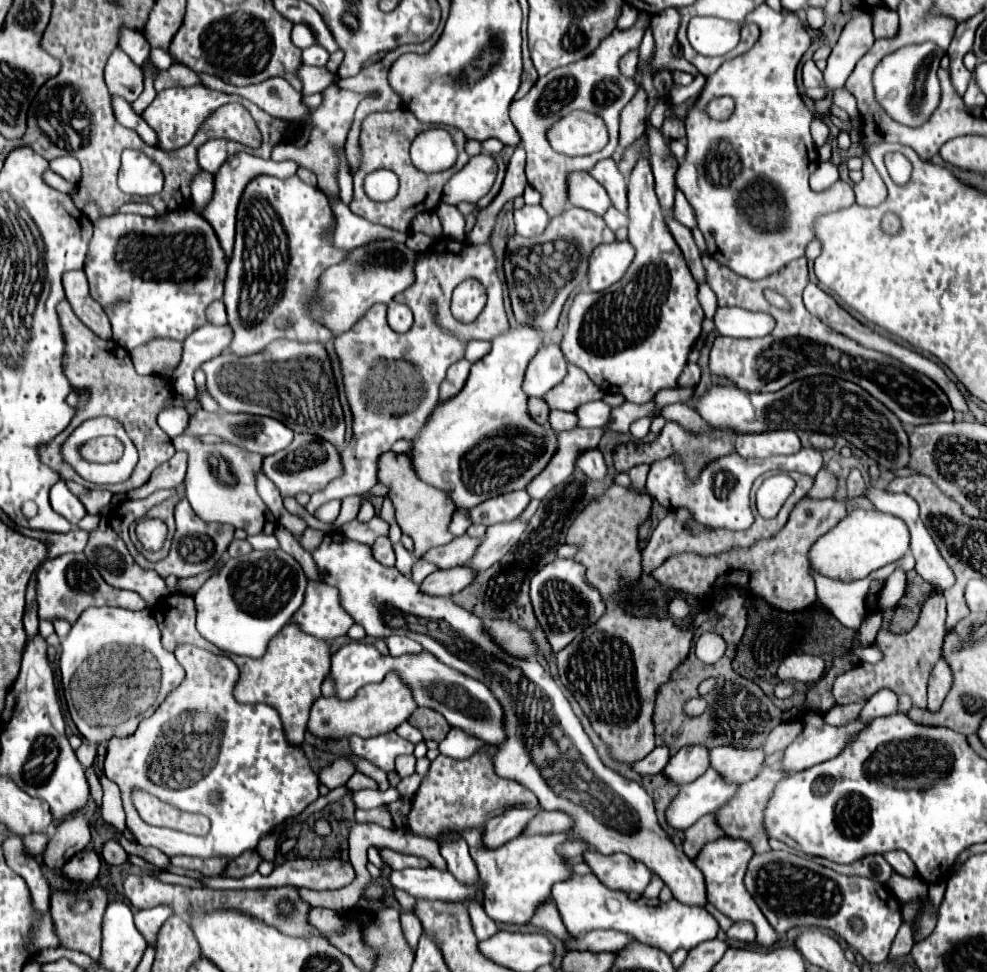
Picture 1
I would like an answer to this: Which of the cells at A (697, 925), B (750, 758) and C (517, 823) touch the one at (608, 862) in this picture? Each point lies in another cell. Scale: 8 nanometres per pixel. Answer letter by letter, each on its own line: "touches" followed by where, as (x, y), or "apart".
A: touches (607, 885)
B: apart
C: apart

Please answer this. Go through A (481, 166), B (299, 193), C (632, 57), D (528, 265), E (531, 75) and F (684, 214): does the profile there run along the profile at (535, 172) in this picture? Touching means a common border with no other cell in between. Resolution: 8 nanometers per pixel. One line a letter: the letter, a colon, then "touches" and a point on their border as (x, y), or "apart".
A: apart
B: apart
C: touches (620, 59)
D: touches (560, 213)
E: touches (528, 91)
F: apart

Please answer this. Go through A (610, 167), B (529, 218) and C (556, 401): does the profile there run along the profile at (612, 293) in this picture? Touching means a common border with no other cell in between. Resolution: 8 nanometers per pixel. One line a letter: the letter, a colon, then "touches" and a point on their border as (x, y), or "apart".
A: touches (626, 196)
B: apart
C: touches (588, 377)

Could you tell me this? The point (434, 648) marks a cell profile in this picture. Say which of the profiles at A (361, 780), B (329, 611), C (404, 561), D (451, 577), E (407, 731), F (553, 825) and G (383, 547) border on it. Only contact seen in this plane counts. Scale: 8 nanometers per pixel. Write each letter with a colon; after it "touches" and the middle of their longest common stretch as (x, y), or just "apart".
A: apart
B: touches (339, 599)
C: touches (401, 572)
D: touches (433, 595)
E: apart
F: touches (564, 812)
G: touches (377, 559)

